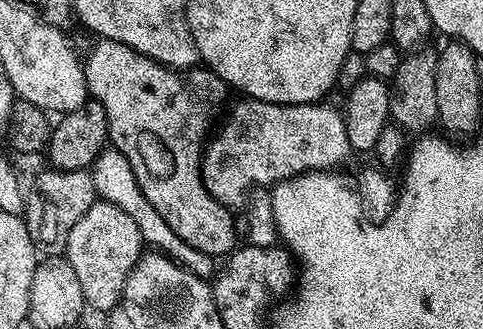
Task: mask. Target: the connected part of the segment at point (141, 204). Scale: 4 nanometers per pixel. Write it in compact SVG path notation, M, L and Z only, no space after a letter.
M112 149L102 151L101 156L93 163L91 174L98 200L123 209L123 213L127 213L127 217L131 217L131 221L135 221L135 225L139 225L142 244L148 245L154 251L160 251L168 259L174 259L180 267L187 268L201 279L208 280L214 274L214 256L199 253L199 249L191 249L191 245L187 245L187 241L183 241L179 237L179 233L175 233L175 229L171 229L171 225L167 225L167 221L163 221L163 217L159 217L159 213L155 213L151 201L147 201L143 189L139 189L139 181L135 177L133 166L127 161L127 157L123 157L123 153Z

